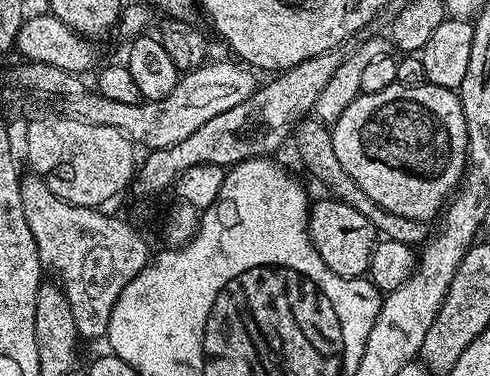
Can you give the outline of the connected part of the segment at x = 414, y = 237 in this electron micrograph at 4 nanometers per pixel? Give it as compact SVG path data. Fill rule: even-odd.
M314 118L303 119L294 130L294 138L298 146L298 154L309 172L318 178L329 190L327 192L333 199L346 202L353 206L360 214L365 214L371 224L376 228L377 233L387 240L402 242L408 247L422 246L429 239L432 233L431 225L427 221L402 218L401 215L390 214L382 210L380 206L369 195L362 190L346 170L342 170L341 162L334 153L331 129Z

